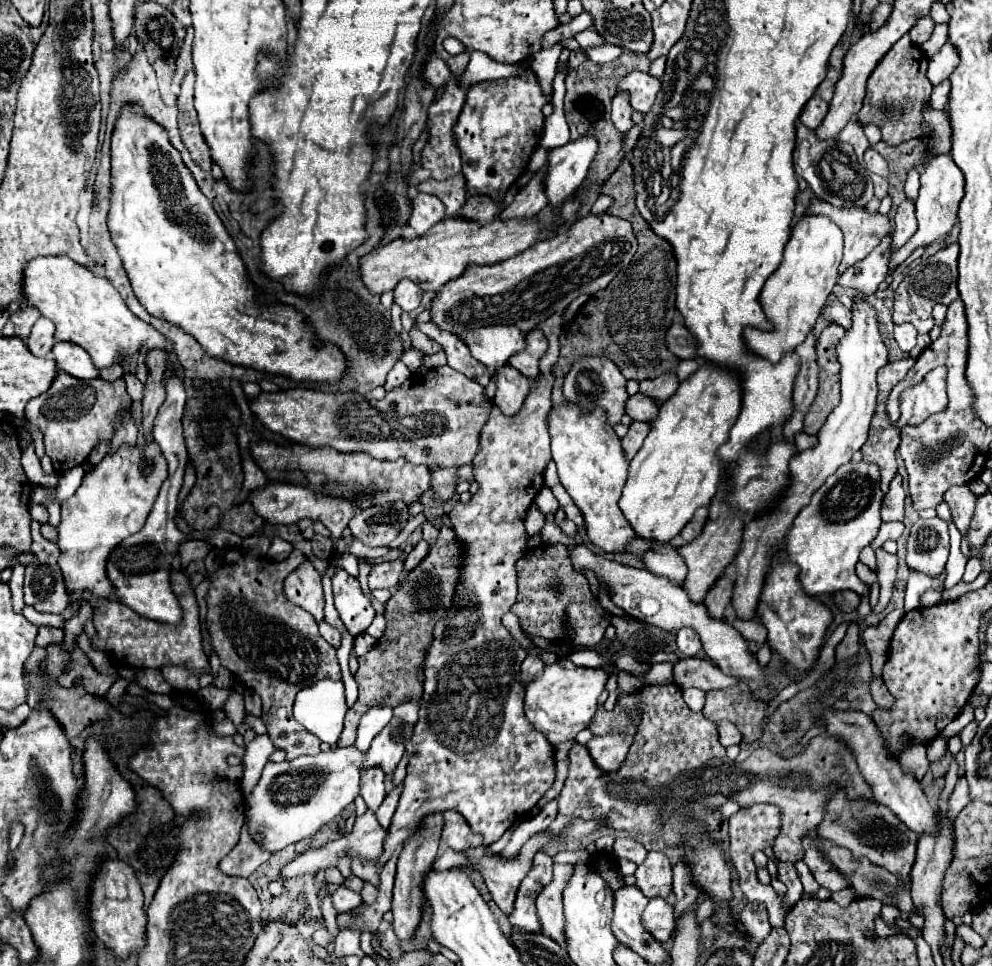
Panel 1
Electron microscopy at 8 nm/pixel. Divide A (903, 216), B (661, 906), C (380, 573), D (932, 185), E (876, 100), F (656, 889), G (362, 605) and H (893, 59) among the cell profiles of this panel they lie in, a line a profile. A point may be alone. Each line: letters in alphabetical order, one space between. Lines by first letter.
A
B
C
D
E H
F
G

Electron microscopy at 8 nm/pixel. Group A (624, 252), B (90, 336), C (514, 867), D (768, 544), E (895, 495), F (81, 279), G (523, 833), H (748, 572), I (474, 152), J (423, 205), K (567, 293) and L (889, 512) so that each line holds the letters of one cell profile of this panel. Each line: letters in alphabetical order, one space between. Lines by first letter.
A K
B F
C
D H
E L
G
I
J

